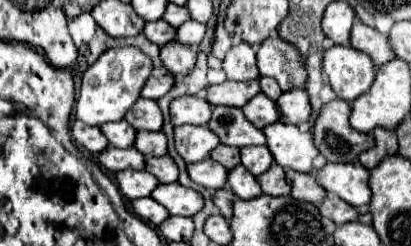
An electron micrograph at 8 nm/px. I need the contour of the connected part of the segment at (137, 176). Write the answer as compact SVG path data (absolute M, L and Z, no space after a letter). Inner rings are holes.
M122 170L116 174L116 182L120 192L128 198L142 198L142 196L150 196L150 192L156 188L156 178L152 178L152 174L148 174L146 170Z

